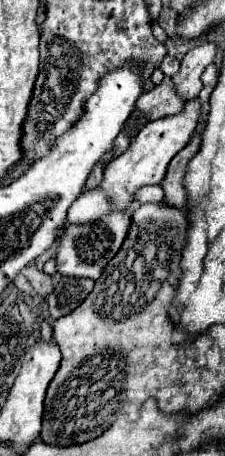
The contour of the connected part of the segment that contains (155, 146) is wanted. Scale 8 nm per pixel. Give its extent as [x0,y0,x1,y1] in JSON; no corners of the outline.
[56,100,200,240]

